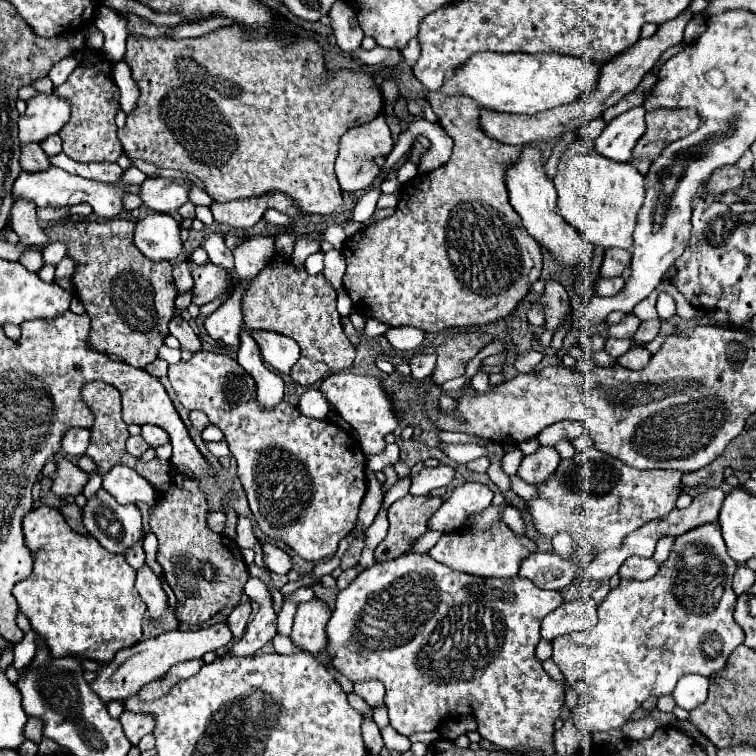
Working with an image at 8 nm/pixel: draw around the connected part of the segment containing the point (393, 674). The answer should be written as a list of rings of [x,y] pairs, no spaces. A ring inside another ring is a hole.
[[[407,552],[405,556],[387,560],[387,562],[377,562],[371,568],[363,570],[345,590],[337,594],[337,606],[333,610],[333,616],[327,624],[327,640],[329,648],[321,652],[321,656],[333,658],[333,666],[345,674],[349,680],[359,682],[367,678],[377,678],[385,684],[385,705],[389,708],[389,722],[391,726],[401,732],[403,736],[411,736],[413,732],[431,732],[435,726],[447,718],[455,718],[459,714],[473,714],[477,720],[477,732],[497,744],[503,750],[511,752],[529,752],[529,750],[543,750],[543,754],[553,754],[553,722],[559,718],[559,712],[565,702],[565,688],[561,682],[551,680],[541,662],[535,656],[535,646],[541,640],[539,636],[539,626],[541,620],[557,610],[563,604],[563,596],[555,590],[541,590],[537,588],[531,580],[527,578],[481,578],[481,576],[471,576],[465,572],[457,572],[437,560],[433,560],[429,554],[417,554],[417,552]]]

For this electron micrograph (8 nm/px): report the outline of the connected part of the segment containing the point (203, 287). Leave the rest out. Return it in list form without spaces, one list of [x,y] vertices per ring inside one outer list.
[[[203,264],[203,266],[193,266],[191,270],[193,280],[195,280],[195,288],[193,288],[193,302],[197,306],[203,306],[211,300],[215,300],[217,296],[233,290],[239,282],[235,270],[225,270],[217,264]]]

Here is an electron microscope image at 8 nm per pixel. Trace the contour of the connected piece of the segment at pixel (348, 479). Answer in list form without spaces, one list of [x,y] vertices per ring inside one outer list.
[[[197,352],[189,362],[177,362],[169,366],[169,382],[187,410],[201,410],[209,420],[221,428],[231,448],[233,458],[239,464],[239,480],[247,492],[249,508],[259,528],[273,540],[281,540],[301,558],[319,562],[335,556],[339,542],[357,526],[359,506],[367,488],[365,454],[357,438],[343,428],[327,422],[303,416],[295,406],[281,402],[273,412],[261,412],[255,400],[255,380],[247,374],[237,360],[217,352]]]

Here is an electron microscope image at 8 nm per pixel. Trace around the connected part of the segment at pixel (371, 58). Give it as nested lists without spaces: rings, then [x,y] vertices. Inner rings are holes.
[[[377,46],[377,48],[373,48],[373,50],[363,50],[363,48],[357,48],[357,52],[351,52],[351,56],[355,58],[355,60],[361,60],[363,64],[387,64],[387,66],[395,66],[399,60],[401,60],[401,56],[387,56],[389,52],[387,52],[387,48],[381,48],[381,46]]]

